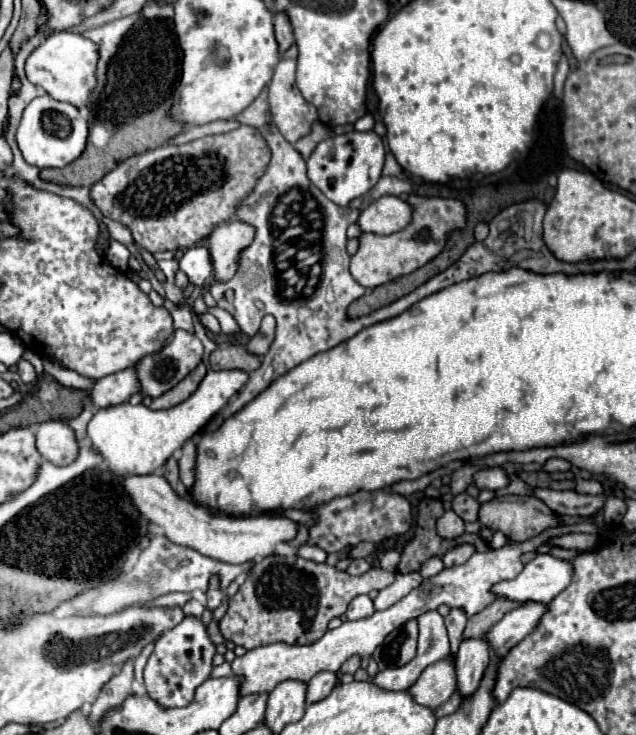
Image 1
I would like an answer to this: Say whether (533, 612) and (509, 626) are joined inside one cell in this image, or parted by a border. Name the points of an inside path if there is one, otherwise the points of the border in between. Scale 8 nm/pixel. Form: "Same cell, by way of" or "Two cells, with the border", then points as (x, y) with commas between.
Same cell, by way of (508, 623)

